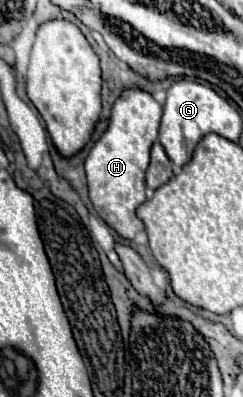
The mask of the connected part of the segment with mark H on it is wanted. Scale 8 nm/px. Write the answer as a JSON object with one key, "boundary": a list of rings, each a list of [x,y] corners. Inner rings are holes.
{"boundary":[[[127,89],[115,101],[109,127],[101,135],[101,139],[91,147],[85,159],[85,173],[89,185],[89,199],[97,211],[97,215],[119,233],[119,237],[133,241],[135,235],[143,229],[143,223],[137,219],[135,209],[147,201],[145,197],[145,171],[149,167],[151,145],[157,141],[159,125],[161,125],[161,105],[153,99],[153,95]]]}

